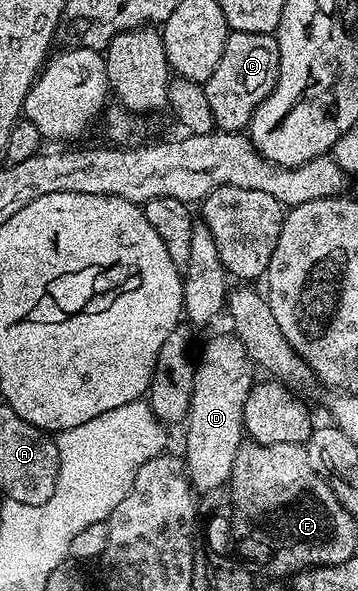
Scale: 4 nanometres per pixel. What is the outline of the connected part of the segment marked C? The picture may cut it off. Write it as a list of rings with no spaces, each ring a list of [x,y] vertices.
[[[228,32],[221,63],[217,63],[217,71],[203,85],[216,130],[224,133],[246,130],[259,104],[275,89],[278,78],[279,43],[272,34]]]

